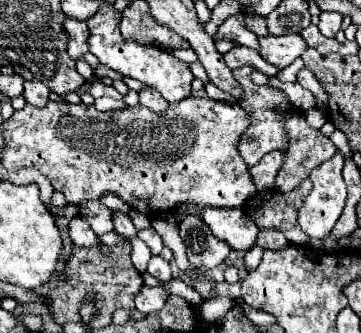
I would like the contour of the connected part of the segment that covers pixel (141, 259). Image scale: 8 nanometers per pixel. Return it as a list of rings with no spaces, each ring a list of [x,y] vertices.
[[[138,237],[132,239],[132,265],[136,267],[136,271],[142,275],[146,271],[146,265],[150,261],[152,253],[148,249],[148,245],[144,241],[140,241]]]

